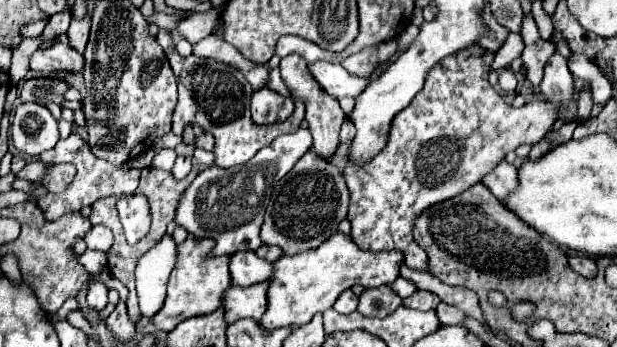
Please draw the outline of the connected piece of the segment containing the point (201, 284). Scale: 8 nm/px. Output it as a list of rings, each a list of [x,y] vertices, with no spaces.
[[[188,239],[178,245],[178,261],[168,281],[168,297],[164,307],[154,315],[160,331],[172,331],[180,321],[196,315],[212,313],[222,305],[222,295],[230,287],[230,255],[210,257],[214,239]]]

